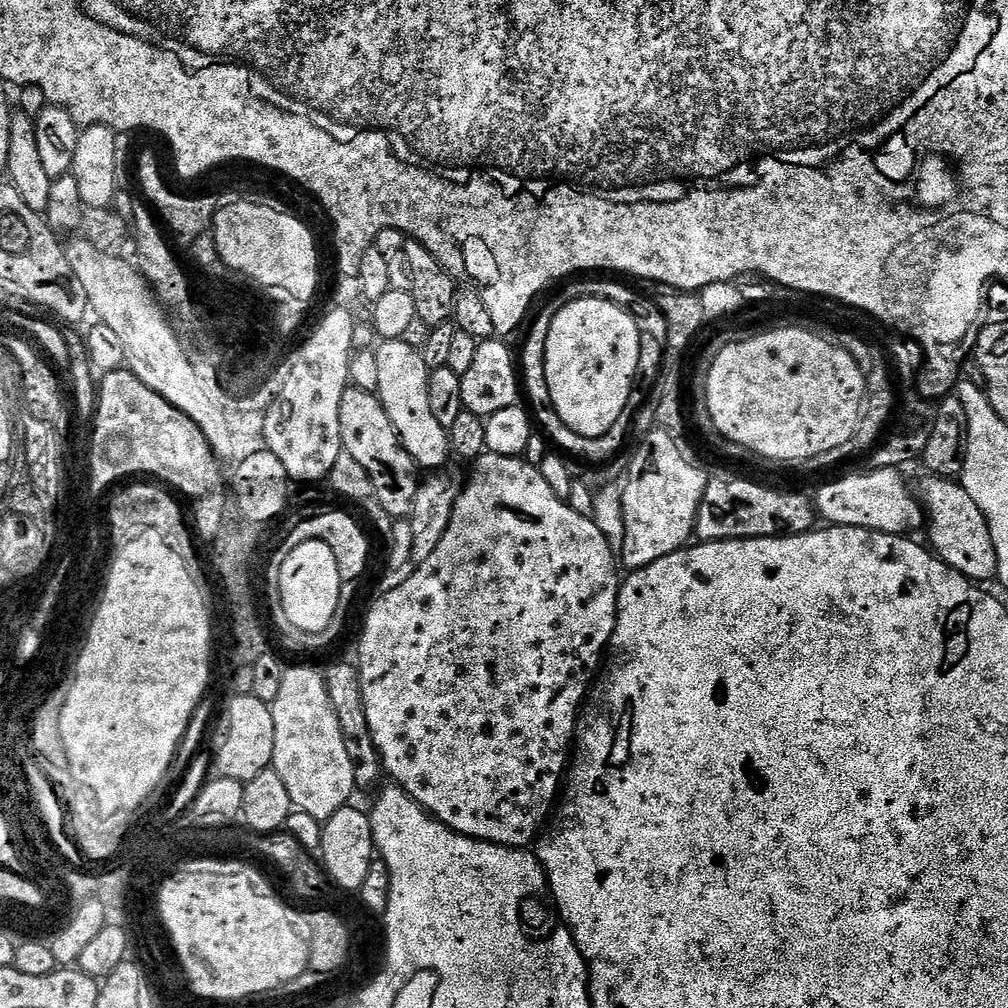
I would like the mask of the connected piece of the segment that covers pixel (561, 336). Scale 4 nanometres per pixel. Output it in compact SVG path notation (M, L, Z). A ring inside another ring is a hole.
M591 294L585 300L572 300L560 308L548 322L548 337L544 343L544 381L548 387L548 404L551 411L566 427L591 440L599 440L624 415L628 399L632 396L632 383L640 368L640 328L637 317L629 314L627 308L619 308Z

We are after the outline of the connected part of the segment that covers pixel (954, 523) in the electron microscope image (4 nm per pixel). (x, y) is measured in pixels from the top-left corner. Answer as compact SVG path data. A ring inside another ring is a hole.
M931 474L924 478L918 491L918 500L926 517L926 528L928 526L927 543L936 559L970 581L991 581L996 574L996 555L986 518L978 506L974 506L970 494L966 494L964 487L955 479Z

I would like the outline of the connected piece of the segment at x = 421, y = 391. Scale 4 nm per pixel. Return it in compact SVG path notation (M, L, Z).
M385 340L375 349L378 366L378 380L375 395L379 396L386 414L392 420L400 442L410 458L421 469L436 470L444 459L449 459L448 433L438 424L430 412L430 394L427 393L429 369L421 353L406 346L406 342Z

